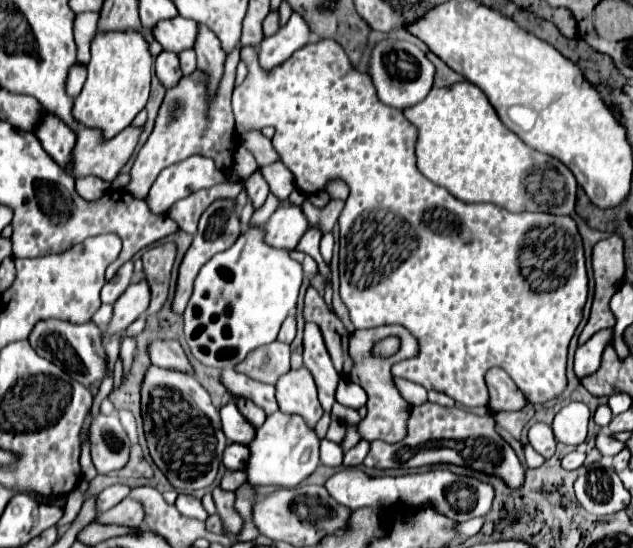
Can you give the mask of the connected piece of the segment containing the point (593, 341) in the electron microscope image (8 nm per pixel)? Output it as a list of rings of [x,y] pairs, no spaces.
[[[596,332],[586,344],[578,346],[576,358],[574,358],[574,372],[578,378],[584,378],[598,370],[600,356],[602,356],[604,348],[610,344],[610,338],[612,336],[608,332]]]

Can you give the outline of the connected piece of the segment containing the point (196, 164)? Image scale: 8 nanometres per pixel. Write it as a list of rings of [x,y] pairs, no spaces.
[[[194,154],[194,156],[190,156],[190,158],[182,160],[182,162],[176,162],[174,166],[168,166],[166,170],[162,170],[160,176],[156,178],[156,182],[152,184],[146,202],[148,202],[148,206],[150,206],[150,210],[154,214],[164,214],[164,212],[168,212],[168,208],[174,202],[190,196],[196,190],[210,188],[210,186],[216,186],[216,184],[222,184],[222,182],[236,182],[236,180],[240,180],[236,170],[230,170],[230,172],[228,170],[226,172],[218,170],[218,166],[214,166],[212,158],[206,158],[202,154]]]

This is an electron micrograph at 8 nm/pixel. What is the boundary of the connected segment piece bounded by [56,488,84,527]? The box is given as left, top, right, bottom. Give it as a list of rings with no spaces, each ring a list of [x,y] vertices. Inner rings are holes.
[[[76,488],[71,491],[66,497],[66,506],[62,518],[58,521],[56,526],[61,527],[71,524],[77,517],[82,507],[84,498],[81,492]]]

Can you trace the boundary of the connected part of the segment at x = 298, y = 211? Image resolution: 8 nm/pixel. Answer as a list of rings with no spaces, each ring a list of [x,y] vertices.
[[[280,206],[266,226],[266,242],[276,248],[292,250],[304,236],[304,232],[310,228],[308,218],[302,210],[302,206]]]

